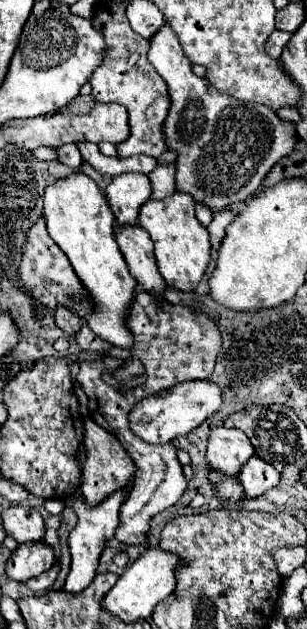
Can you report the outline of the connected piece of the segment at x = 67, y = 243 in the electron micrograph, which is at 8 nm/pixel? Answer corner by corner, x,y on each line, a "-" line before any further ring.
75,173
45,189
45,223
51,239
71,261
75,275
81,279
93,299
93,311
87,315
89,329
107,341
111,347
133,349
133,333
127,327
129,307
133,303
137,281
131,277
129,267
119,251
113,235
115,217
107,199
97,189
97,183
83,173

